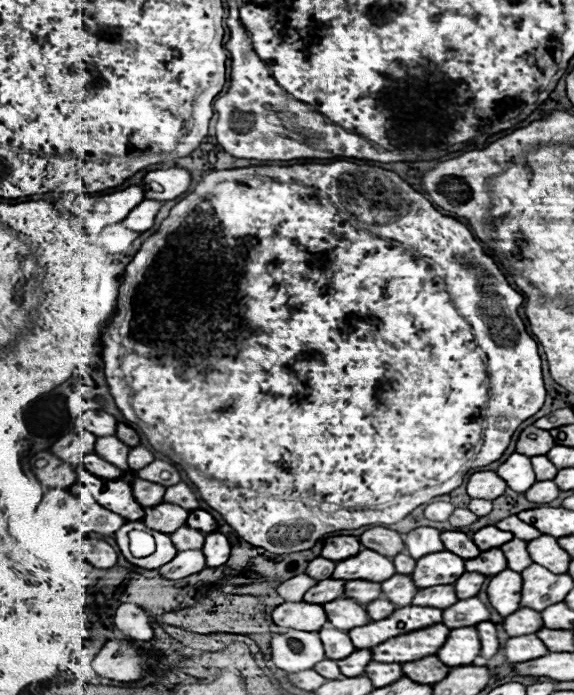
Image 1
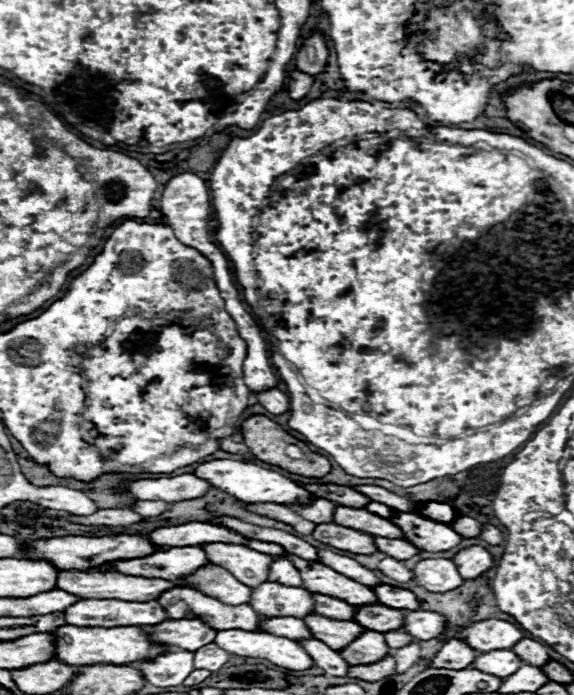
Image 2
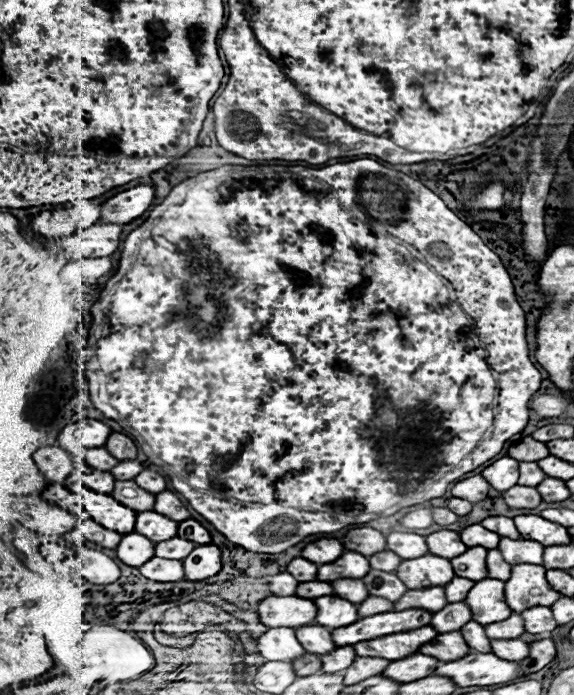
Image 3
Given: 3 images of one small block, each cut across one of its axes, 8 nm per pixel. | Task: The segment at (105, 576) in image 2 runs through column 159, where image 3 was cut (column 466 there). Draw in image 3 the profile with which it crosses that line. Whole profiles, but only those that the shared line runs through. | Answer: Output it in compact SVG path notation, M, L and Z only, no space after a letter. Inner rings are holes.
M452 578L452 582L450 584L446 584L444 586L444 592L448 592L448 602L460 602L460 600L464 600L466 596L468 596L468 590L472 588L472 584L476 584L476 582L454 582L454 580L468 580L468 578Z

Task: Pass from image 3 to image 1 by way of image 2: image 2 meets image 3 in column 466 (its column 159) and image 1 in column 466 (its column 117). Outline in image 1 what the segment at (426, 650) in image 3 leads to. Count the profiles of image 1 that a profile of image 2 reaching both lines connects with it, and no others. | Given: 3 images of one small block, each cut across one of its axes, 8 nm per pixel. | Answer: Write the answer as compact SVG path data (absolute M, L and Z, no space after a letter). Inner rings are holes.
M474 626L450 630L448 640L440 648L440 652L436 652L436 656L446 666L466 666L466 664L472 664L472 660L478 654L480 654L480 640L478 640L478 632L476 632Z

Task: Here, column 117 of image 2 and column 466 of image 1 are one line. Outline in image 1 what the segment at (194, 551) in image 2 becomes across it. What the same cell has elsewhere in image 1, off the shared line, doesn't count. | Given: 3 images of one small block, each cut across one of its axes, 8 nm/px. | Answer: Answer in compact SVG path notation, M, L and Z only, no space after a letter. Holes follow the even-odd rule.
M492 548L482 552L478 558L466 560L466 572L480 572L484 576L496 576L506 570L506 556L500 548Z

